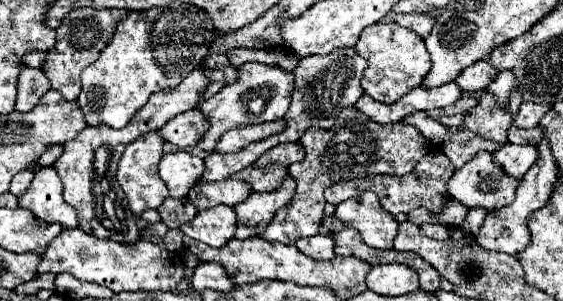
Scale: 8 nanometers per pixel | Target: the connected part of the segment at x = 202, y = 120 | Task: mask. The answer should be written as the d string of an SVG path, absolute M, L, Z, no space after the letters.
M192 109L192 111L180 113L158 131L166 137L168 143L174 143L176 147L182 147L182 149L196 147L196 143L208 131L208 117L204 117L200 109Z

